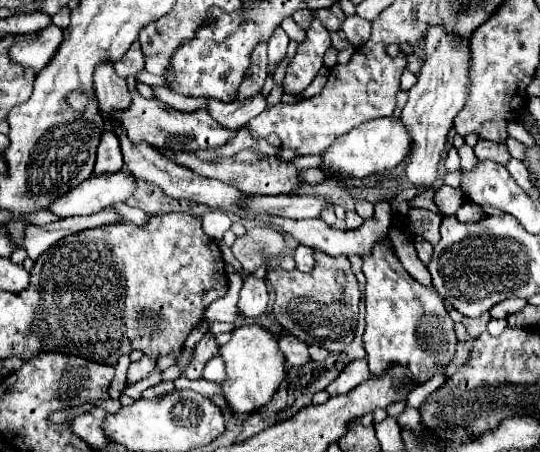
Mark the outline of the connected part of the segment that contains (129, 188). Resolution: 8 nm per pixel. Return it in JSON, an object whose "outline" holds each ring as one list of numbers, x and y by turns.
{"outline":[[115,171,105,175,91,175,85,183,65,193,49,209,65,217,91,215,115,203,125,203,135,191,135,177,129,171]]}

